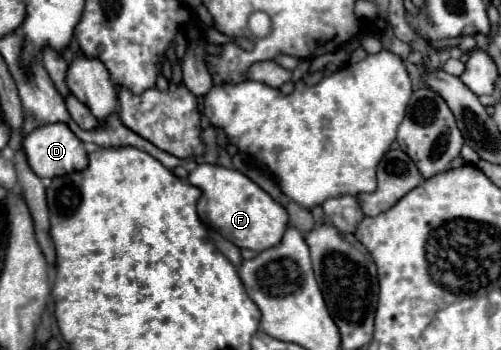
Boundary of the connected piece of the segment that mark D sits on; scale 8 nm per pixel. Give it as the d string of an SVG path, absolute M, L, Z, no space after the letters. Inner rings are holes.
M60 123L36 127L30 135L24 137L22 149L26 153L30 169L38 177L60 177L64 173L80 171L80 169L84 169L88 165L88 155L84 151L82 141L68 129L68 125L60 125Z

